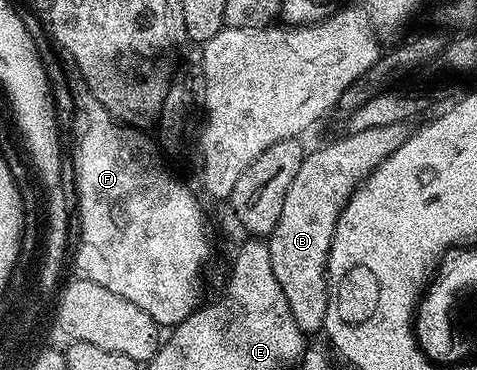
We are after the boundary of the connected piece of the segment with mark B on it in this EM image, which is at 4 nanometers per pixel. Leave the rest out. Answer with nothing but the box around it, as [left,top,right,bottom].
[267,123,411,335]

